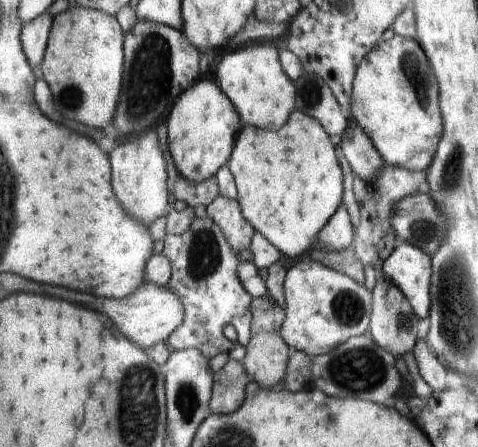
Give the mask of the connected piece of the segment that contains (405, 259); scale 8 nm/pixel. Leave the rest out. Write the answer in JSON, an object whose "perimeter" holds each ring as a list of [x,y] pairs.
{"perimeter":[[[404,242],[395,246],[395,252],[387,258],[379,272],[407,296],[419,318],[428,316],[429,304],[432,304],[432,296],[429,296],[431,261],[429,254],[420,247]]]}

